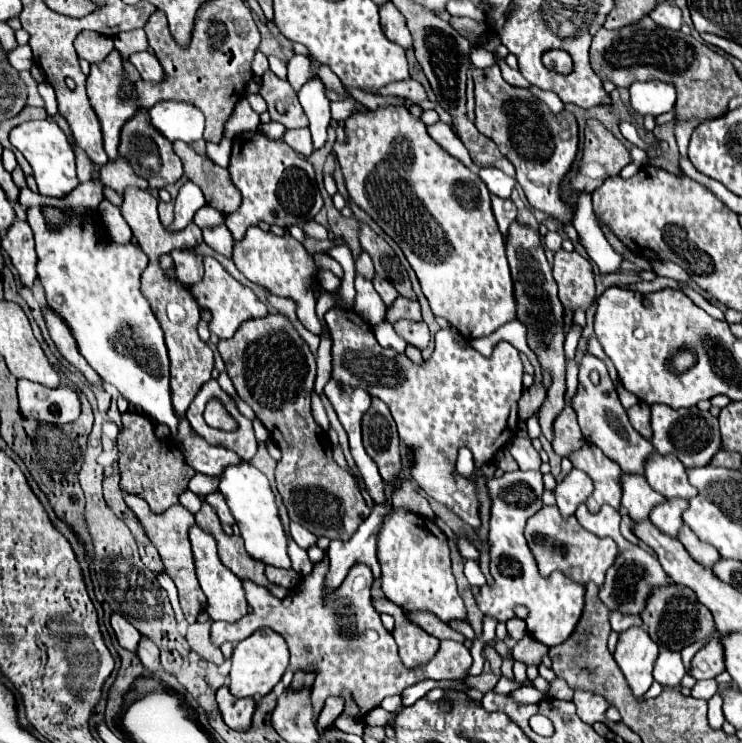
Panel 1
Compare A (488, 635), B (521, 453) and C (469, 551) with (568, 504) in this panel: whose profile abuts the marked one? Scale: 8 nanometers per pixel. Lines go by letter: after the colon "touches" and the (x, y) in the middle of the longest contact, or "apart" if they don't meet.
A: apart
B: apart
C: apart

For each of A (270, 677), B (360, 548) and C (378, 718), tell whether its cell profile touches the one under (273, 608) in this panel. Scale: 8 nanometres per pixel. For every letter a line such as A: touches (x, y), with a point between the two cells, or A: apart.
A: touches (276, 633)
B: touches (344, 578)
C: touches (370, 710)

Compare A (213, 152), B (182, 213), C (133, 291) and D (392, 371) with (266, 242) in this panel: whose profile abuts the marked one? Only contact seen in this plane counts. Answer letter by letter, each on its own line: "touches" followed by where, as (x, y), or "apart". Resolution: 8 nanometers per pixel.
A: apart
B: apart
C: apart
D: touches (326, 325)

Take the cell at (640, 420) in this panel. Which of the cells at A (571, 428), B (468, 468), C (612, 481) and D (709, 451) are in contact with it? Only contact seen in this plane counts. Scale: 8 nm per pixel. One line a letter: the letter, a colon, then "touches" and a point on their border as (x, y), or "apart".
A: apart
B: apart
C: apart
D: touches (651, 423)

